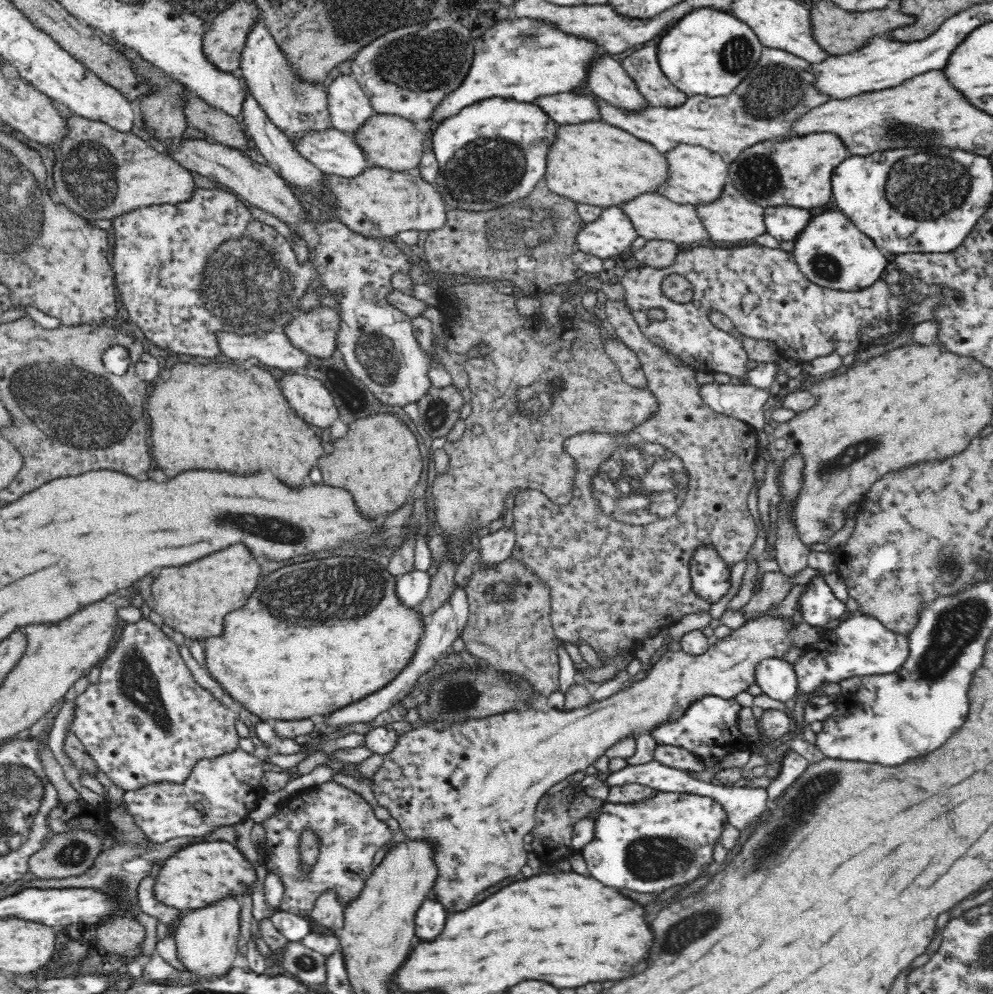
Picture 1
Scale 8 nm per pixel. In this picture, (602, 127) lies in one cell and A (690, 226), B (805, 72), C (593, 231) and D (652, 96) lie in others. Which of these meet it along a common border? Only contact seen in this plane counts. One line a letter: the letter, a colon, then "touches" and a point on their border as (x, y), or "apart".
A: touches (638, 196)
B: touches (635, 136)
C: touches (610, 207)
D: apart

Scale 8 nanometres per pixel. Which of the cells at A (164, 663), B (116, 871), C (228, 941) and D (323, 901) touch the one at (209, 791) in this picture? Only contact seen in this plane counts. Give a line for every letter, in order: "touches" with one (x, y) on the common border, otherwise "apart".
A: touches (189, 773)
B: touches (145, 835)
C: apart
D: apart

